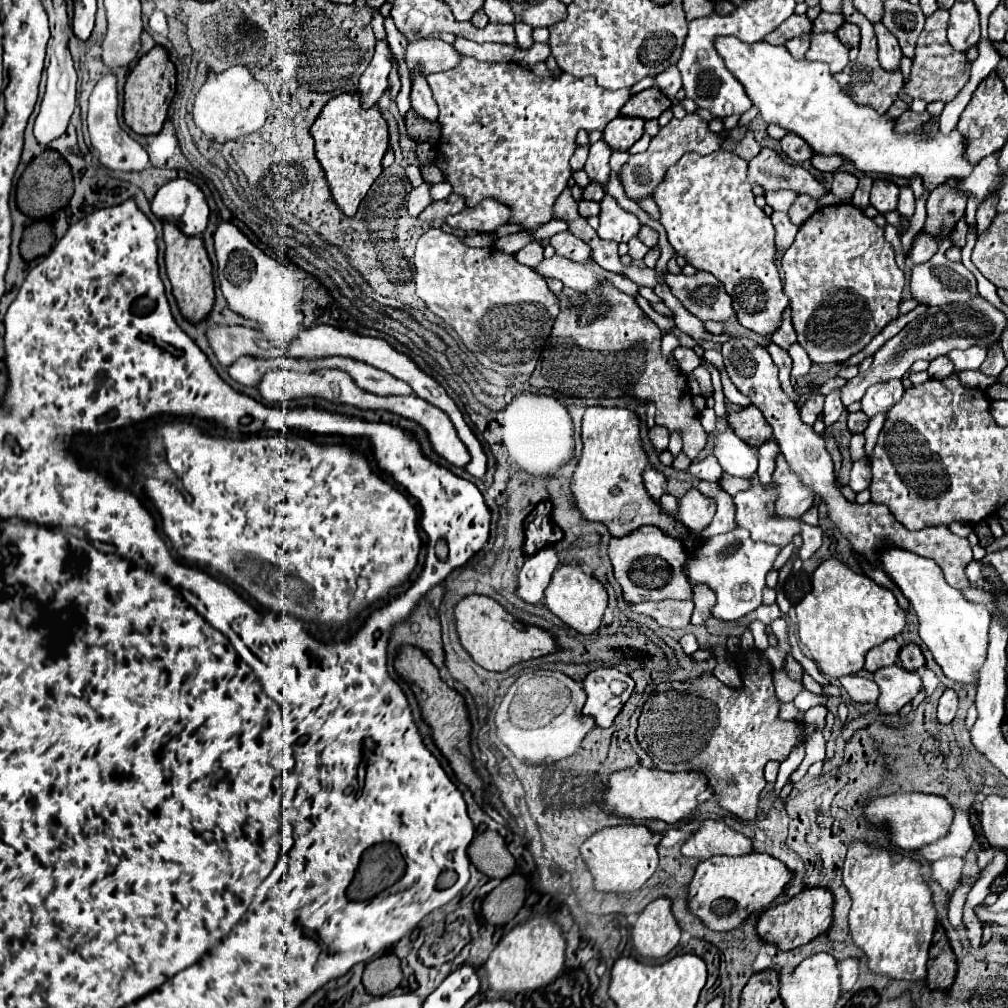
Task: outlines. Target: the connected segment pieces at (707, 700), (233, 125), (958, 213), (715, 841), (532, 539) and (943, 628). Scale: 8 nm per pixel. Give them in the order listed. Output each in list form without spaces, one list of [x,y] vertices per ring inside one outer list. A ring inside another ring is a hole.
[[[749,649],[741,651],[743,657],[737,659],[737,669],[743,681],[741,689],[723,685],[711,673],[703,673],[689,681],[665,681],[655,687],[647,697],[639,721],[635,739],[643,751],[651,757],[653,765],[661,771],[699,771],[705,773],[709,787],[713,789],[715,801],[721,809],[729,811],[741,821],[753,821],[757,815],[759,793],[765,787],[763,767],[767,761],[785,761],[797,743],[805,741],[805,725],[799,721],[783,721],[779,717],[779,701],[773,689],[773,667],[765,659],[763,651]]]
[[[237,65],[237,67],[229,67],[223,73],[209,75],[209,79],[195,95],[193,121],[209,139],[213,139],[215,143],[225,143],[259,131],[267,121],[269,109],[271,109],[269,91],[259,81],[255,81],[245,67]]]
[[[951,183],[937,187],[927,199],[927,221],[921,231],[937,239],[941,229],[953,229],[953,225],[965,215],[965,203],[965,195],[957,193]]]
[[[705,819],[701,827],[681,845],[681,855],[695,859],[709,859],[713,855],[737,857],[747,853],[753,853],[751,839],[713,819]]]
[[[539,503],[529,517],[525,519],[525,541],[523,541],[523,553],[533,555],[541,551],[543,547],[549,547],[557,543],[563,537],[563,531],[551,521],[551,505]]]
[[[883,541],[879,547],[879,563],[881,569],[889,575],[889,579],[901,589],[901,593],[909,599],[913,611],[919,617],[919,637],[929,647],[933,659],[943,669],[943,673],[953,681],[973,683],[975,671],[985,663],[987,647],[989,647],[989,623],[991,613],[985,605],[967,601],[961,591],[953,589],[939,565],[921,555],[909,553],[889,541]]]

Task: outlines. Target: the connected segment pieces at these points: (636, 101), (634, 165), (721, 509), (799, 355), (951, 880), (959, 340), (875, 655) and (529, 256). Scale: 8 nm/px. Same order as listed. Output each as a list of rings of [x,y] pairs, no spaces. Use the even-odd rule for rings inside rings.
[[[649,87],[637,95],[633,95],[627,105],[621,109],[625,117],[641,117],[641,119],[657,119],[663,111],[671,107],[671,101],[659,91],[659,87]]]
[[[697,113],[685,115],[683,119],[671,119],[671,123],[661,127],[659,135],[655,135],[651,139],[651,145],[645,153],[631,155],[629,161],[621,167],[619,177],[621,177],[621,183],[623,183],[625,195],[629,199],[633,199],[635,203],[639,203],[645,197],[651,197],[653,189],[657,189],[657,185],[663,181],[667,169],[671,165],[675,165],[681,155],[685,155],[689,151],[695,151],[699,155],[709,155],[709,153],[717,151],[721,147],[721,143],[723,143],[723,137],[709,131],[709,123],[705,119],[701,119]]]
[[[697,483],[695,485],[697,491],[701,491],[705,497],[711,497],[717,503],[717,513],[711,521],[711,525],[701,533],[703,539],[709,539],[717,533],[725,533],[731,531],[735,525],[735,505],[733,505],[733,497],[729,493],[725,493],[723,489],[719,489],[719,483]]]
[[[793,343],[789,349],[789,357],[793,359],[793,367],[791,367],[791,379],[797,379],[801,375],[805,375],[811,367],[811,359],[807,357],[805,349],[801,349],[799,343]]]
[[[943,857],[931,863],[931,879],[937,881],[945,891],[953,891],[959,887],[959,877],[963,869],[963,859],[959,857]]]
[[[979,295],[973,297],[973,301],[965,301],[961,305],[929,307],[923,315],[919,315],[915,321],[911,321],[907,327],[903,327],[893,339],[889,339],[873,355],[873,363],[865,373],[859,373],[857,377],[849,379],[847,385],[839,389],[841,401],[847,407],[853,401],[861,401],[861,397],[865,395],[865,391],[871,385],[883,383],[889,379],[901,379],[917,359],[933,361],[935,357],[941,357],[953,349],[967,349],[971,345],[985,345],[985,349],[989,349],[995,341],[1001,339],[1005,325],[1007,325],[1005,315]]]
[[[889,639],[889,641],[881,643],[879,647],[875,647],[875,649],[871,649],[867,653],[867,657],[865,657],[865,669],[869,673],[875,673],[881,667],[897,663],[899,649],[901,649],[901,643],[897,639]]]
[[[531,241],[531,243],[527,243],[523,249],[519,249],[513,257],[515,257],[519,263],[535,269],[535,267],[541,263],[541,259],[543,259],[543,247],[541,247],[541,243]]]

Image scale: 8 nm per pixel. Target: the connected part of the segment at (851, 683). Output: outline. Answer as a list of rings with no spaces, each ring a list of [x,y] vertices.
[[[849,675],[849,677],[841,677],[839,683],[843,685],[843,689],[849,693],[849,697],[853,701],[875,703],[879,697],[879,689],[871,679],[865,679],[859,675]]]

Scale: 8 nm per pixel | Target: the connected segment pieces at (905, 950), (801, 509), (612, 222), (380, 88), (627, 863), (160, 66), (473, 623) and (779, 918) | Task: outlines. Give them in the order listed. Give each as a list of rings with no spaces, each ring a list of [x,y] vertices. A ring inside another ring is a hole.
[[[861,841],[851,843],[843,865],[843,885],[853,903],[849,909],[849,931],[853,943],[865,953],[873,973],[913,983],[925,981],[927,977],[931,991],[949,991],[957,975],[957,961],[945,931],[937,927],[931,891],[919,869],[921,865],[911,855],[899,855]]]
[[[783,455],[777,457],[777,469],[773,473],[773,479],[779,493],[777,513],[787,517],[801,517],[815,505],[815,493],[801,485],[801,479],[789,469],[789,463],[783,459]]]
[[[605,195],[599,205],[601,205],[601,213],[598,217],[601,223],[599,223],[597,235],[601,239],[621,243],[621,241],[629,241],[631,237],[639,233],[641,229],[639,219],[633,213],[621,209],[619,203],[611,195]]]
[[[377,41],[375,47],[375,55],[369,63],[369,67],[365,69],[365,73],[359,79],[359,99],[361,99],[361,107],[369,109],[375,107],[377,101],[381,99],[381,95],[387,89],[387,75],[391,71],[391,51],[389,45],[385,41]]]
[[[623,825],[607,827],[593,833],[581,847],[581,859],[593,875],[593,885],[601,893],[631,893],[643,887],[643,883],[655,873],[659,855],[657,847],[651,843],[653,833],[643,825]]]
[[[153,47],[145,57],[139,59],[131,75],[125,83],[123,95],[123,119],[137,135],[155,135],[161,131],[163,121],[167,117],[169,103],[175,95],[175,65],[169,61],[167,51],[163,47]]]
[[[467,595],[455,605],[455,629],[461,647],[487,671],[507,671],[515,663],[555,651],[555,639],[547,631],[515,621],[497,601],[485,595]]]
[[[815,887],[815,889],[803,889],[797,897],[789,899],[787,903],[765,909],[759,915],[755,929],[765,943],[773,943],[781,951],[791,951],[825,933],[831,927],[831,921],[833,921],[833,895],[827,889]]]

